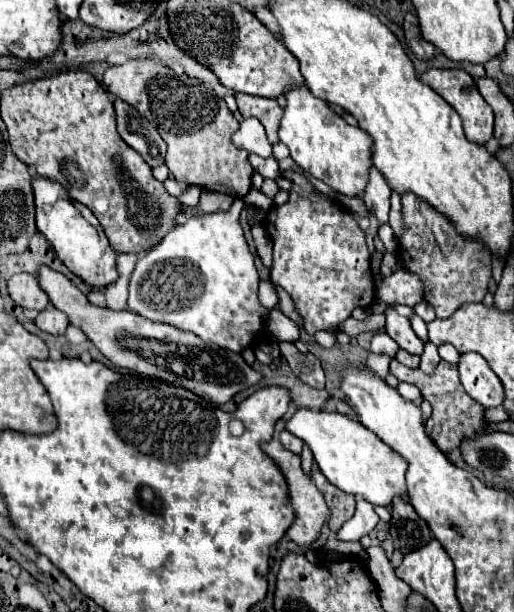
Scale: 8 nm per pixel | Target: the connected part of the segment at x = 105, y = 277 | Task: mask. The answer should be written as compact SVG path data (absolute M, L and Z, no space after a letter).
M43 176L33 178L33 196L35 196L35 220L37 230L47 238L59 260L77 274L83 282L91 286L107 286L117 280L115 270L115 250L111 248L101 224L97 218L79 202L73 202L65 188Z

